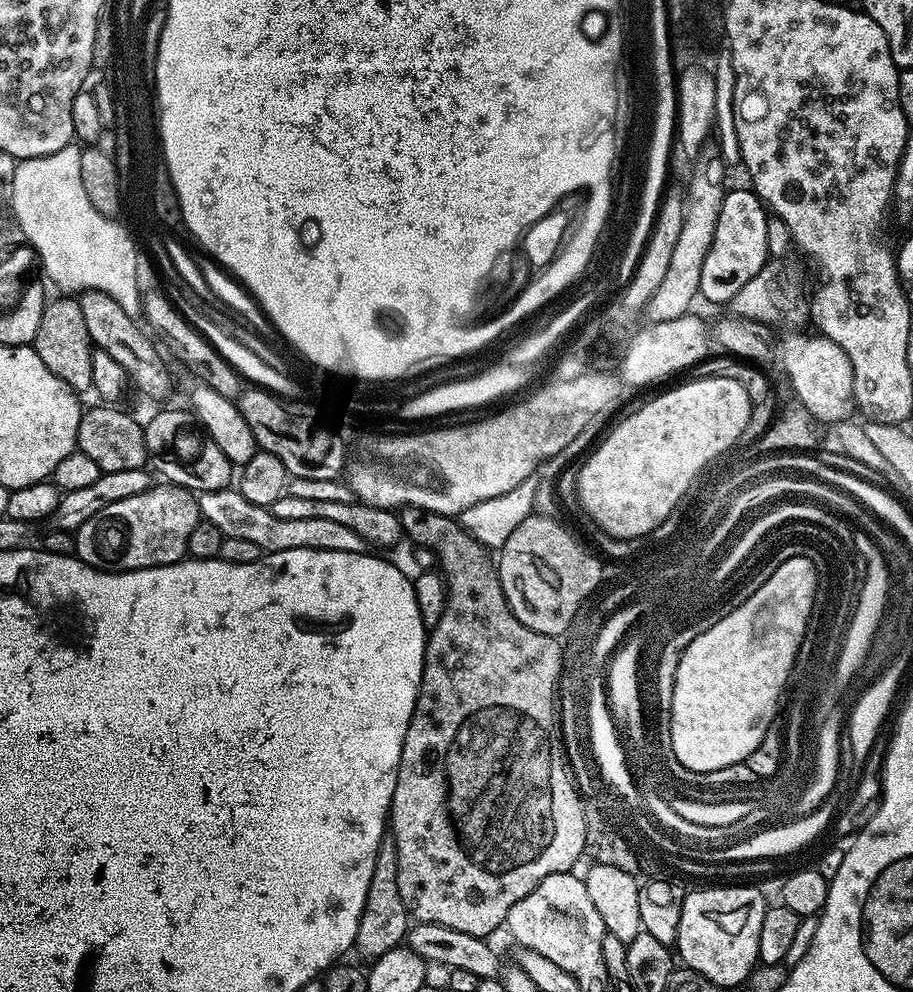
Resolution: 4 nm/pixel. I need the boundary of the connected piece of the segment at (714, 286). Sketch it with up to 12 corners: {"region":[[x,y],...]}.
{"region":[[725,191],[700,296],[727,305],[770,260],[769,213]]}

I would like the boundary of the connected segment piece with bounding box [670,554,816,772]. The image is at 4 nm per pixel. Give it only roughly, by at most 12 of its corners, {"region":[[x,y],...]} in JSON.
{"region":[[798,554],[675,661],[682,766],[743,765],[814,606]]}

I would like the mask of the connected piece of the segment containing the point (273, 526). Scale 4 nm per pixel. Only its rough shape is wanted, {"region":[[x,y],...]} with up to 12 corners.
{"region":[[238,490],[202,492],[200,515],[261,553],[368,545],[330,518],[280,519]]}

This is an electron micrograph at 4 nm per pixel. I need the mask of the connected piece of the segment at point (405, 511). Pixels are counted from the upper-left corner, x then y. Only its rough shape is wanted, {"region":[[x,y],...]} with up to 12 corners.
{"region":[[451,516],[390,830],[413,921],[491,937],[585,855],[562,650]]}

